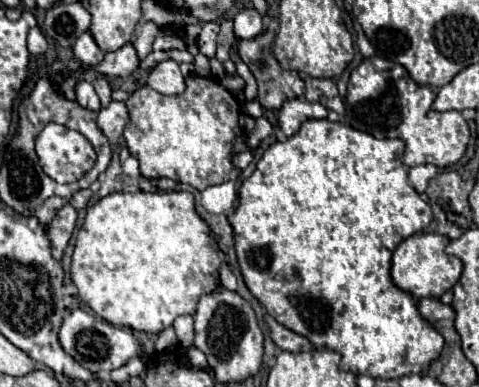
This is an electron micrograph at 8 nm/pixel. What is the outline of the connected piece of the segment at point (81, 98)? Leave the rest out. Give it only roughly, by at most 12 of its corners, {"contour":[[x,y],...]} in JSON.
{"contour":[[86,80],[76,84],[76,102],[98,112],[100,100]]}

